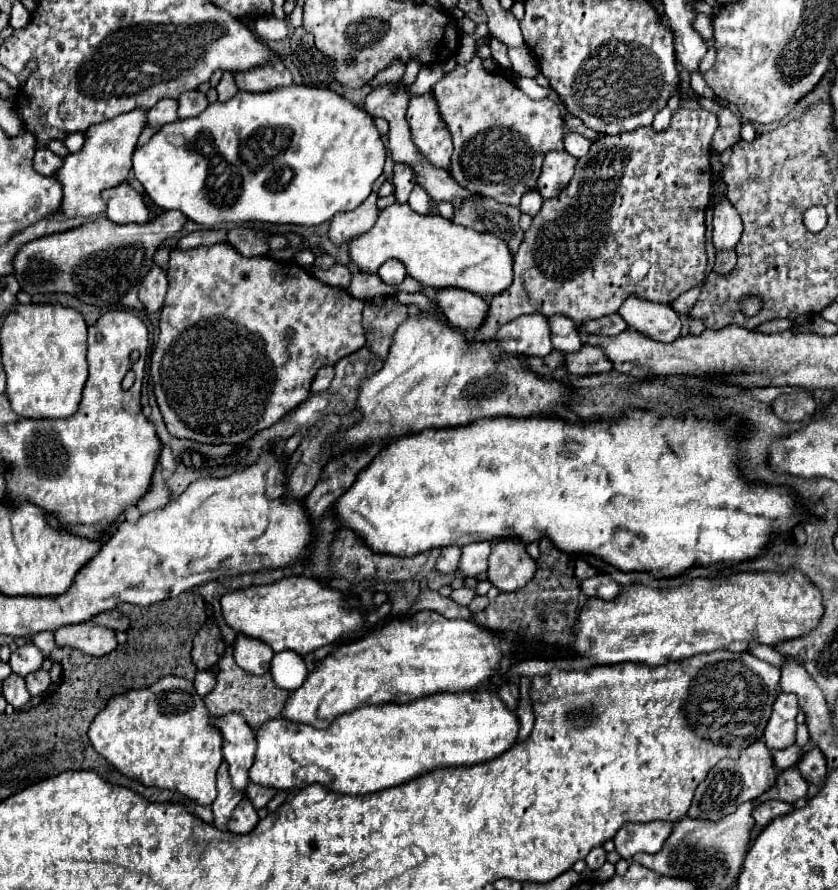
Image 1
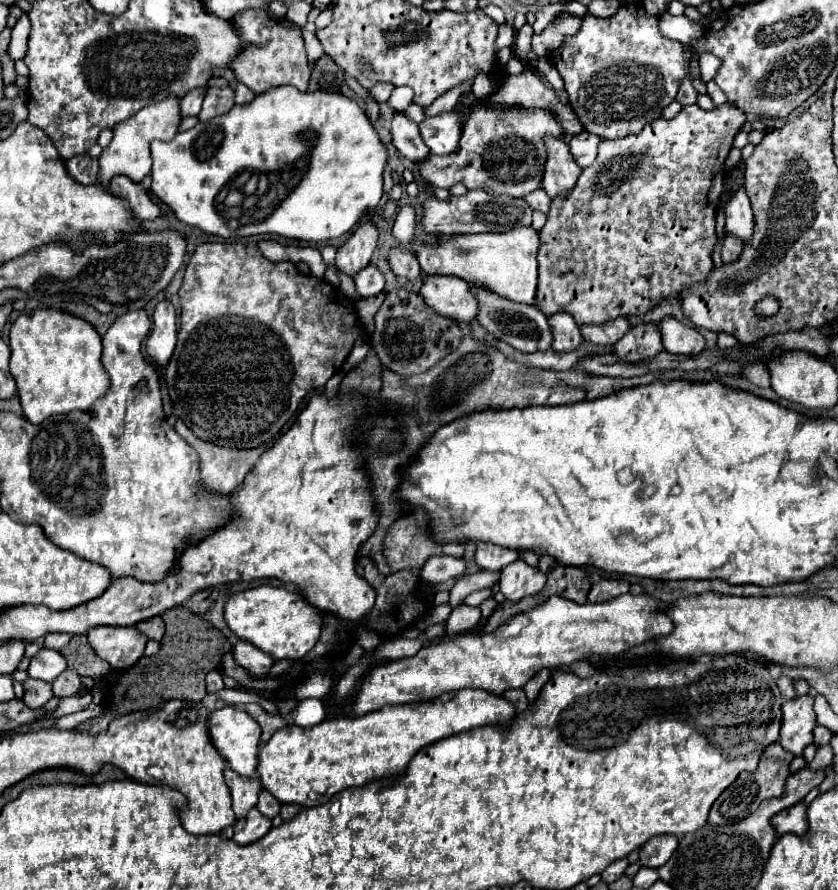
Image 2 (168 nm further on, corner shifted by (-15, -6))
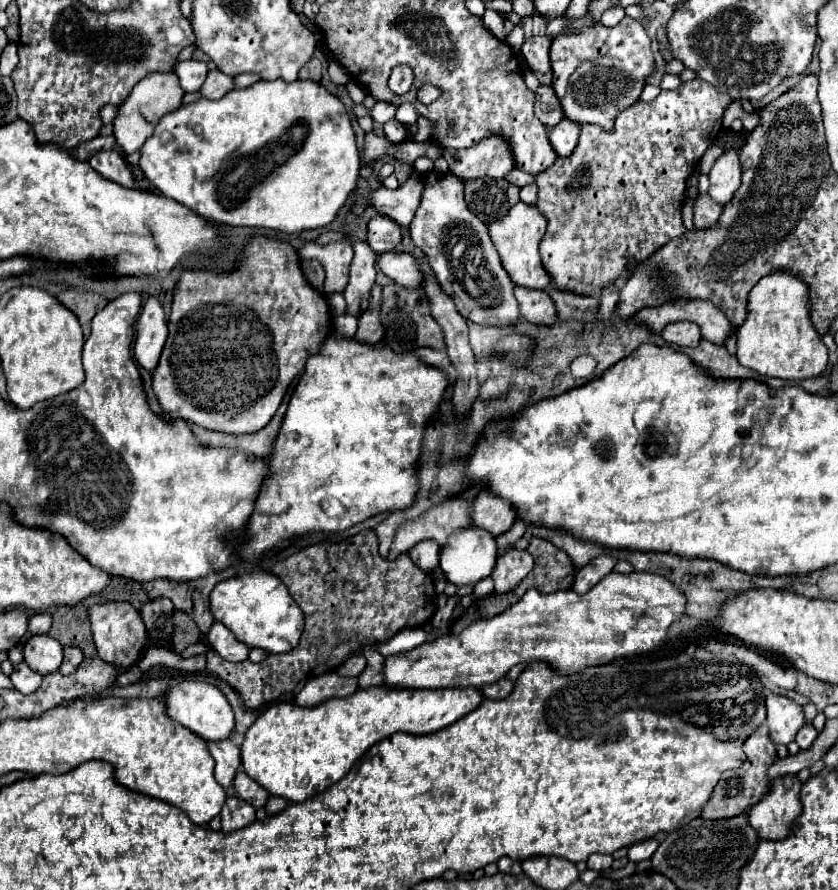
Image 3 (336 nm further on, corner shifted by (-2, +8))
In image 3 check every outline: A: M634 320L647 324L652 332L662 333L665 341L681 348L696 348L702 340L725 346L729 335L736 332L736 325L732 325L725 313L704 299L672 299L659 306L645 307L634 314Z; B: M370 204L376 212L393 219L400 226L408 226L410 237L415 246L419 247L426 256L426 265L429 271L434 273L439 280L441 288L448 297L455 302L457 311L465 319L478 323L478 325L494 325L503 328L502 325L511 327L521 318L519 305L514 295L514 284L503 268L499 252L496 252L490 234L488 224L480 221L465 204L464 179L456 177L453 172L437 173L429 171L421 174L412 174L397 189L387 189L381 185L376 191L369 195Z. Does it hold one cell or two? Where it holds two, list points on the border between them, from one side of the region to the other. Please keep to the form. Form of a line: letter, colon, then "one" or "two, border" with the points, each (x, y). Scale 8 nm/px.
A: two, border (662, 332), (661, 330), (669, 322), (691, 320), (698, 326), (702, 339)
B: two, border (418, 174), (422, 191), (419, 204), (408, 226)

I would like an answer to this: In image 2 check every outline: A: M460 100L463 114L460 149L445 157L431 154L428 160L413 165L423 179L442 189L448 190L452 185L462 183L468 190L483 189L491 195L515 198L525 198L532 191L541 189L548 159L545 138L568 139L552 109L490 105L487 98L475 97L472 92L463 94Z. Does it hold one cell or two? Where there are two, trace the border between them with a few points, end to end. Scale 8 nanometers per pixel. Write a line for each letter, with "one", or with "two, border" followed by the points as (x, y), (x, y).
A: one

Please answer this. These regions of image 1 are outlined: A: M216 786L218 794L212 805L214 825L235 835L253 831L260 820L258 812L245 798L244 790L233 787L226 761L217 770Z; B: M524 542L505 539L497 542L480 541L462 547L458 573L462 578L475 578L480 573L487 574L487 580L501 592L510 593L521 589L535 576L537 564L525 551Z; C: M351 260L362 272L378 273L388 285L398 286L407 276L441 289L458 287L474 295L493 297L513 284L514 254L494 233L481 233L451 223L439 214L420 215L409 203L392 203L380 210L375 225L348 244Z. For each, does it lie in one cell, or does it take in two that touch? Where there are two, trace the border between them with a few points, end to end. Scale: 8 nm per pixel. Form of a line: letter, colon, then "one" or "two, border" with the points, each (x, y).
A: two, border (244, 798), (233, 809), (225, 825), (226, 829)
B: two, border (493, 543), (487, 557), (486, 572)
C: two, border (376, 272), (388, 258), (396, 258), (404, 266), (408, 275)

